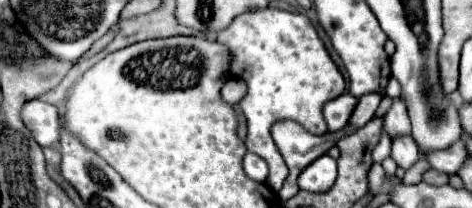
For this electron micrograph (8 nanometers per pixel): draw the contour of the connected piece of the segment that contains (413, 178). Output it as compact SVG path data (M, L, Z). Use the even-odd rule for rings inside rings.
M420 158L410 169L405 172L402 182L406 185L417 184L422 181L422 175L431 169L424 158Z

